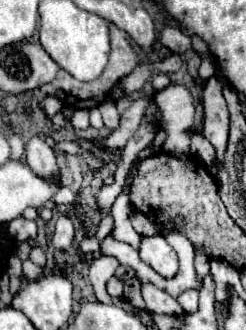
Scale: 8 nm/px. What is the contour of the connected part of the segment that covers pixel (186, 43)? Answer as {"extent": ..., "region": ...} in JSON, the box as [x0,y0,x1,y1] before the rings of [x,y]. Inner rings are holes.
{"extent":[160,25,190,53],"region":[[[164,25],[162,31],[160,31],[160,43],[174,51],[174,53],[184,53],[190,49],[190,37],[176,25]]]}

